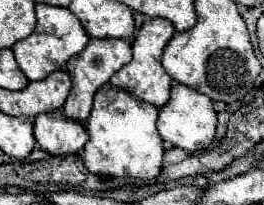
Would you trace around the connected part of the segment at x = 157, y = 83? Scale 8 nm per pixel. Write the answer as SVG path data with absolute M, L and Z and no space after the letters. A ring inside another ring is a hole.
M146 19L144 25L138 31L134 43L132 43L134 59L128 65L124 65L118 73L114 73L110 83L114 87L120 87L120 89L136 95L138 99L148 101L150 105L160 109L170 99L170 89L172 89L172 79L170 79L170 75L164 71L164 67L160 63L162 51L164 51L166 43L172 37L174 37L174 27L172 27L170 21L166 21L166 19Z

